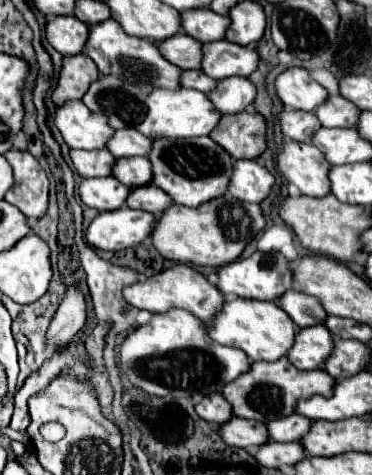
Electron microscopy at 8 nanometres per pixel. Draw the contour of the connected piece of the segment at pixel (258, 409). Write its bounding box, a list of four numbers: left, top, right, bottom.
[223,357,335,421]

